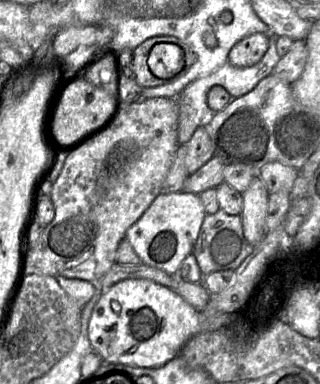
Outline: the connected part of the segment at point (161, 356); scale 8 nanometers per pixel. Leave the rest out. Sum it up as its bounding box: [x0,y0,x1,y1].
[88,279,200,368]

